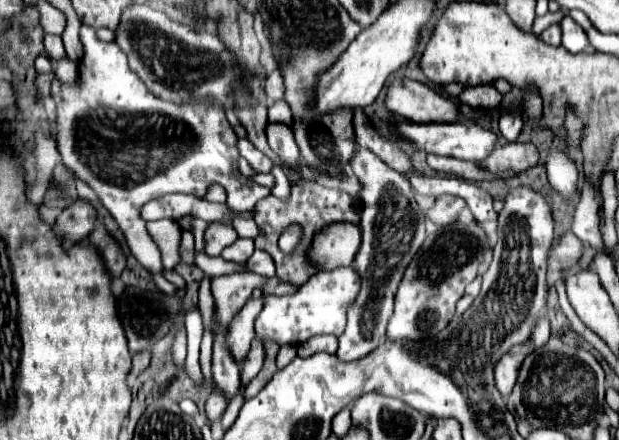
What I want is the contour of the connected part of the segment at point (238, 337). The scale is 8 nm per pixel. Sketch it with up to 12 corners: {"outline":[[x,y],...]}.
{"outline":[[249,299],[229,329],[233,357],[241,363],[255,337],[253,323],[263,308]]}

